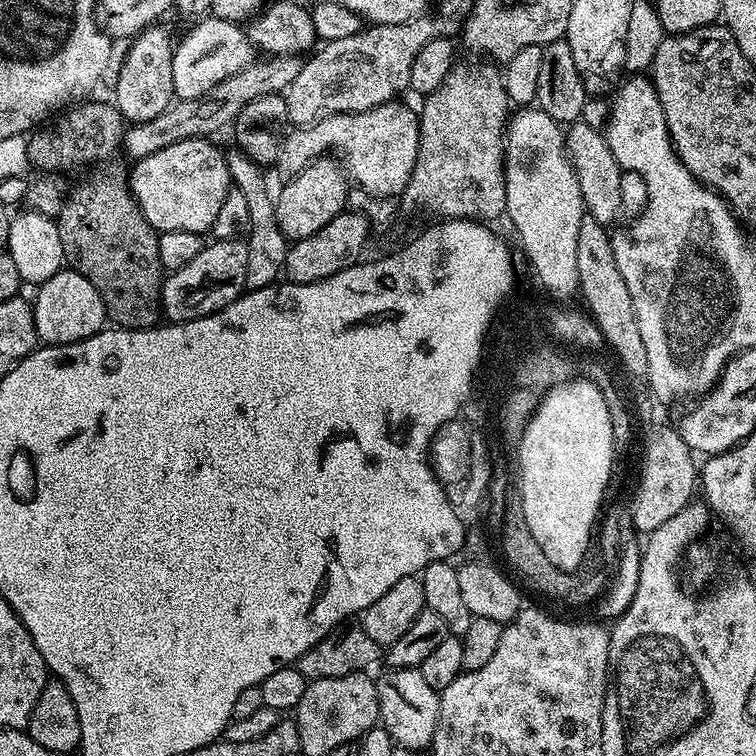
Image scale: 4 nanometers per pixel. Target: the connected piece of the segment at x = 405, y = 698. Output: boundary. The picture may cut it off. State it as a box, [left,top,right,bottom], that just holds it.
[375,668,440,750]

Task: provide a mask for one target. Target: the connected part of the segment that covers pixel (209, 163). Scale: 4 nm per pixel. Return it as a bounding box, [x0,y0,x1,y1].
[131,138,230,234]

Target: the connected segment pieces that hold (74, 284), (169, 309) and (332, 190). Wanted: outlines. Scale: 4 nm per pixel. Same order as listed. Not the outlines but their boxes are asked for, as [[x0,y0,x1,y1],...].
[[32,266,108,345],[160,239,246,322],[275,158,350,242]]

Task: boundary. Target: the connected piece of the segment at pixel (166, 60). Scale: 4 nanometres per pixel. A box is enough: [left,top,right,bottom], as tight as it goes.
[114,26,176,125]

